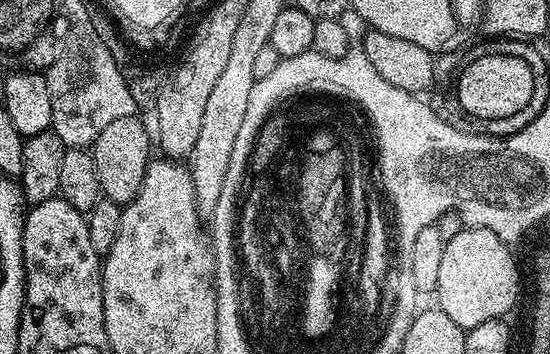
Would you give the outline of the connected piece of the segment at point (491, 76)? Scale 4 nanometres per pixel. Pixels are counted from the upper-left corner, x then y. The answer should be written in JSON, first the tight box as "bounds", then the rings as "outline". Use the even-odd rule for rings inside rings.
{"bounds":[455,54,534,123],"outline":[[[482,54],[473,56],[473,61],[463,66],[455,78],[456,101],[480,123],[498,121],[514,115],[528,103],[533,94],[534,78],[530,67],[514,55]]]}

